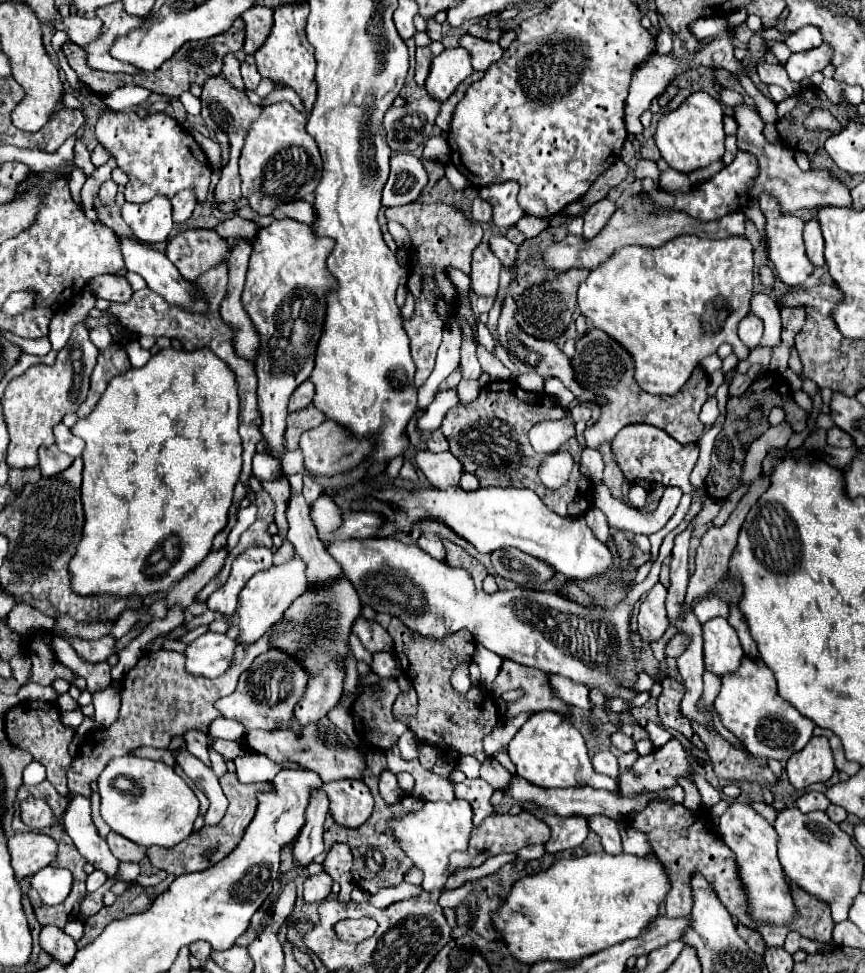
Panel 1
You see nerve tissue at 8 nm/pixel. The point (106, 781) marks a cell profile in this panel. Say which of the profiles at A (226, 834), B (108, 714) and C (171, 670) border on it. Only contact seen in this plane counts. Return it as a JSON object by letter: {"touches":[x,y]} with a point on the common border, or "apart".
{"A":{"touches":[171,846]},"B":"apart","C":{"touches":[108,763]}}

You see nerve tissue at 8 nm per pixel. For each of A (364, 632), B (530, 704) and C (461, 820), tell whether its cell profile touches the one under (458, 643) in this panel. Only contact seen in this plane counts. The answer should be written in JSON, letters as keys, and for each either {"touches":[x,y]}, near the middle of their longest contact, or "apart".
{"A":{"touches":[392,638]},"B":{"touches":[490,693]},"C":"apart"}

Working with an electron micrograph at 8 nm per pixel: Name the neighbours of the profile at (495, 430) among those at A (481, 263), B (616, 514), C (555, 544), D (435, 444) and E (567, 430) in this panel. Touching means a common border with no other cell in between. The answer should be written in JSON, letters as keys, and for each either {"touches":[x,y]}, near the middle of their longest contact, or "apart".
{"A":"apart","B":{"touches":[593,495]},"C":{"touches":[538,496]},"D":{"touches":[446,438]},"E":{"touches":[535,424]}}

